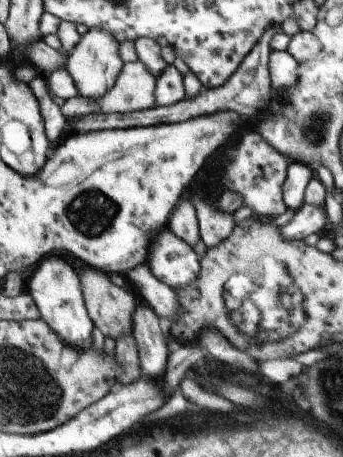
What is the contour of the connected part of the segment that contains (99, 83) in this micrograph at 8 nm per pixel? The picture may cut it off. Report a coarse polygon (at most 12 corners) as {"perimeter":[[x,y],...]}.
{"perimeter":[[90,28],[67,66],[80,96],[100,100],[126,64],[108,30]]}

